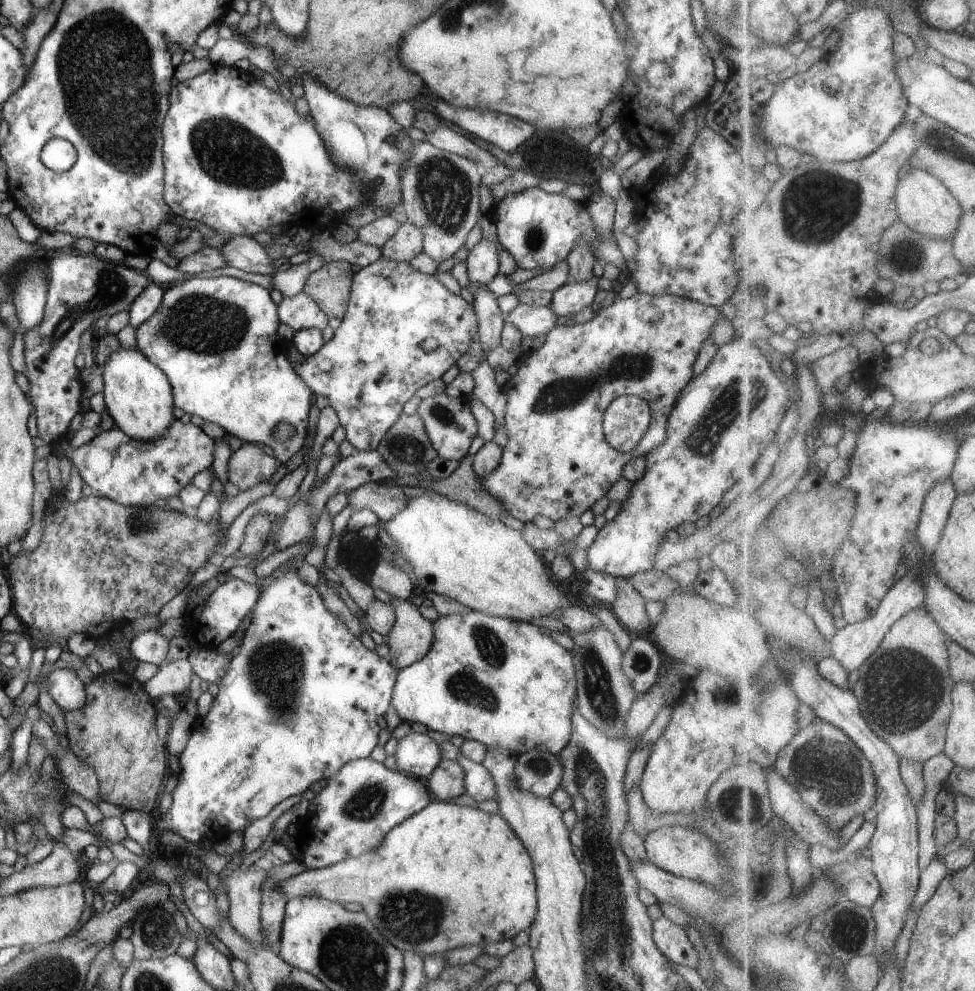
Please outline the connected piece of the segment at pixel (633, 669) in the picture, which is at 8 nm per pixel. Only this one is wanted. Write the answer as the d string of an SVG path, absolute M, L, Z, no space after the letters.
M633 635L630 647L623 654L622 670L629 676L637 696L648 692L656 680L662 666L660 648L650 637Z

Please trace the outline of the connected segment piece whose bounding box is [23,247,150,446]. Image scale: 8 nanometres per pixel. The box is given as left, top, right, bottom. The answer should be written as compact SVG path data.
M70 247L66 252L60 252L56 258L49 261L50 281L48 281L47 301L45 313L40 323L23 332L24 360L26 370L24 376L28 379L30 388L24 393L36 414L38 438L45 444L53 446L56 442L65 440L72 418L82 413L81 401L87 394L86 386L80 376L80 370L74 365L74 358L78 349L82 348L80 336L88 327L101 316L118 314L122 310L129 310L136 297L150 284L150 280L141 272L116 263L112 259L102 260L93 253L83 253Z

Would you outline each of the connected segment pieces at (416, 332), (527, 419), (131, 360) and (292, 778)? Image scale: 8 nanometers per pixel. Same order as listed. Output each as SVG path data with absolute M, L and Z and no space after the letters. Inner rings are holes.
M380 257L376 262L362 267L361 270L354 273L352 277L351 293L349 296L349 305L347 306L345 316L342 318L340 326L336 328L332 339L322 345L322 348L313 355L305 357L299 364L292 363L294 372L308 385L308 388L315 394L326 396L330 400L330 406L336 411L339 423L346 431L348 442L360 451L376 451L377 446L386 431L400 418L403 413L402 408L405 402L408 402L414 393L428 382L442 378L442 375L450 368L456 365L460 356L464 356L476 345L477 330L479 322L475 306L460 294L452 293L447 287L442 285L434 275L427 275L416 270L409 262L391 261Z
M636 293L630 298L614 299L610 306L601 308L598 312L594 312L594 318L584 322L583 324L575 324L574 326L554 326L550 329L547 338L541 348L532 349L518 356L515 365L518 367L516 374L512 375L509 381L504 384L504 391L507 396L507 405L505 410L504 429L508 435L508 441L503 446L503 455L496 469L490 474L478 477L480 486L497 501L500 501L507 514L518 518L525 523L532 521L534 516L546 516L550 520L557 521L566 517L579 518L586 510L591 510L591 506L600 498L605 496L607 490L623 476L622 469L628 462L635 460L640 456L646 456L655 446L658 446L666 438L667 422L670 411L673 409L674 403L678 395L684 390L685 386L692 380L695 375L693 371L699 348L704 339L710 338L710 334L720 334L726 329L726 322L731 316L730 308L717 308L702 303L679 297L678 295L651 295L646 293ZM622 395L634 395L635 397L644 398L649 404L651 420L646 433L631 452L617 451L605 439L603 433L603 414L612 401L615 401Z
M118 349L110 354L102 370L104 379L103 399L115 427L137 441L150 442L159 438L176 419L173 392L167 376L150 362L142 352Z
M298 570L284 573L283 576L272 581L259 595L254 607L254 616L245 628L241 644L233 653L227 673L219 684L219 692L214 697L208 714L200 719L196 728L192 730L190 739L178 757L180 767L179 773L175 776L177 785L172 792L173 800L170 813L165 817L160 811L159 816L156 817L156 826L160 832L172 830L184 840L197 843L204 841L208 836L209 839L205 841L214 844L218 841L217 837L226 833L242 833L251 822L266 816L276 804L285 798L290 798L295 794L303 794L313 782L329 779L347 762L370 757L372 750L376 748L378 734L383 730L378 725L378 719L384 717L386 710L390 708L398 670L390 664L389 660L380 657L375 651L366 649L360 638L354 636L344 622L330 614L324 606L318 589L300 580Z

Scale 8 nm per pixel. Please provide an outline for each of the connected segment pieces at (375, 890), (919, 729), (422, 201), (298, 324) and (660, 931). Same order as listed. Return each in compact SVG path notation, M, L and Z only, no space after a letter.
M433 800L428 806L419 810L416 814L409 816L404 822L398 823L392 830L386 833L384 841L380 843L378 848L369 850L364 854L352 857L339 863L327 866L321 869L308 869L302 871L291 878L277 881L280 889L287 899L296 897L322 897L323 899L343 904L344 902L356 902L362 906L367 917L374 922L374 926L378 926L378 930L382 932L382 936L388 942L397 947L402 952L417 952L422 958L429 954L445 953L446 951L458 948L458 946L468 946L468 944L486 945L508 938L514 937L523 930L530 928L531 922L534 920L538 901L536 881L533 871L533 864L528 852L524 848L512 827L502 818L500 814L488 814L480 809L474 809L469 806L460 806L456 803L442 802Z
M922 606L894 624L882 646L859 670L860 678L853 691L860 699L862 712L870 726L893 746L901 758L926 764L947 749L949 724L955 709L953 692L958 684L953 677L950 640L937 618Z
M414 142L409 164L401 173L401 210L423 232L423 252L437 264L452 258L478 224L480 179L485 168L428 142Z
M300 291L293 297L283 297L277 313L280 322L289 324L295 332L304 329L322 331L329 321L318 303L309 294Z
M661 917L653 922L652 938L668 961L697 968L699 952L686 935L684 927Z

